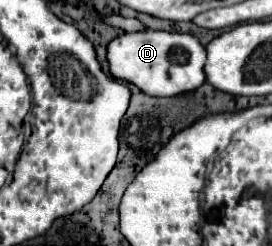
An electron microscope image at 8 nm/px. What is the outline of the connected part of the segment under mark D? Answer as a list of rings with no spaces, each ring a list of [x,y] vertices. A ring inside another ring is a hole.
[[[139,31],[115,37],[107,47],[111,75],[115,79],[135,83],[143,93],[153,97],[175,97],[193,91],[205,83],[207,51],[197,37],[189,33]]]

